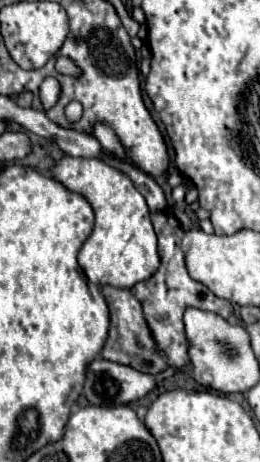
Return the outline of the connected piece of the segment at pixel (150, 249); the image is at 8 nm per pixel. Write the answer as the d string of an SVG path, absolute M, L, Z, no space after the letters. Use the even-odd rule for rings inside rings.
M62 156L50 168L50 176L70 192L84 196L96 214L94 230L78 254L78 264L92 284L132 288L136 282L150 278L158 270L160 260L156 250L156 234L152 230L148 206L126 174L96 158Z

